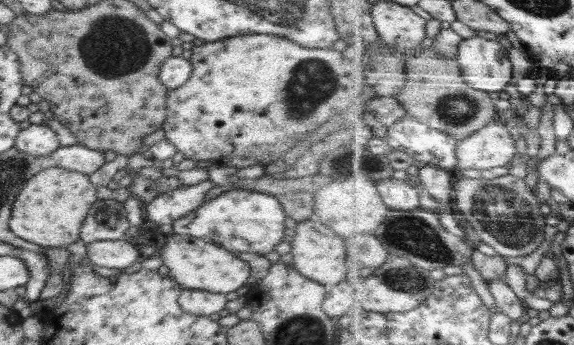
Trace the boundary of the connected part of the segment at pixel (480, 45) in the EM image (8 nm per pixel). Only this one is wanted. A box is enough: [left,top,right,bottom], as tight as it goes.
[458,35,515,92]

